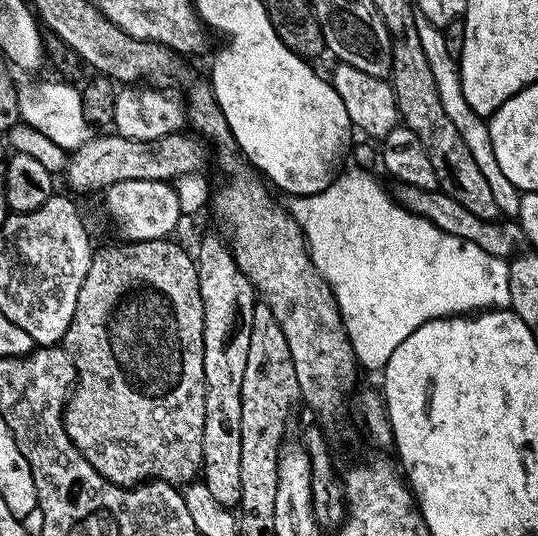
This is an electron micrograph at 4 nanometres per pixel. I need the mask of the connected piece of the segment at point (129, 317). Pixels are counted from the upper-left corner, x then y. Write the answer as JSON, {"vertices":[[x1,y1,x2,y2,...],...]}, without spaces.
{"vertices":[[174,238,150,239,149,241,127,241,124,247,103,247,91,256,89,273,85,273,85,282,81,285,81,293,77,293,77,309,73,313,73,321,65,333,62,346,67,348,69,357,73,357,73,365,77,382,68,398,67,407,63,411,65,433,69,433,69,441,75,448,111,483,119,487,134,488,148,481,186,485,200,474,203,465,203,434,205,433,205,349,203,334,205,333,205,317,203,302,199,288,199,269,196,260]]}

